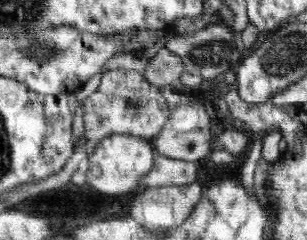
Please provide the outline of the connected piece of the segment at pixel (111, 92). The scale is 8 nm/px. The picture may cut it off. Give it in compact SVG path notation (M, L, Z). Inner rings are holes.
M111 69L100 80L97 90L82 105L86 154L91 155L97 144L110 134L126 134L151 141L163 132L170 113L169 106L159 95L159 88L148 82L143 72Z

